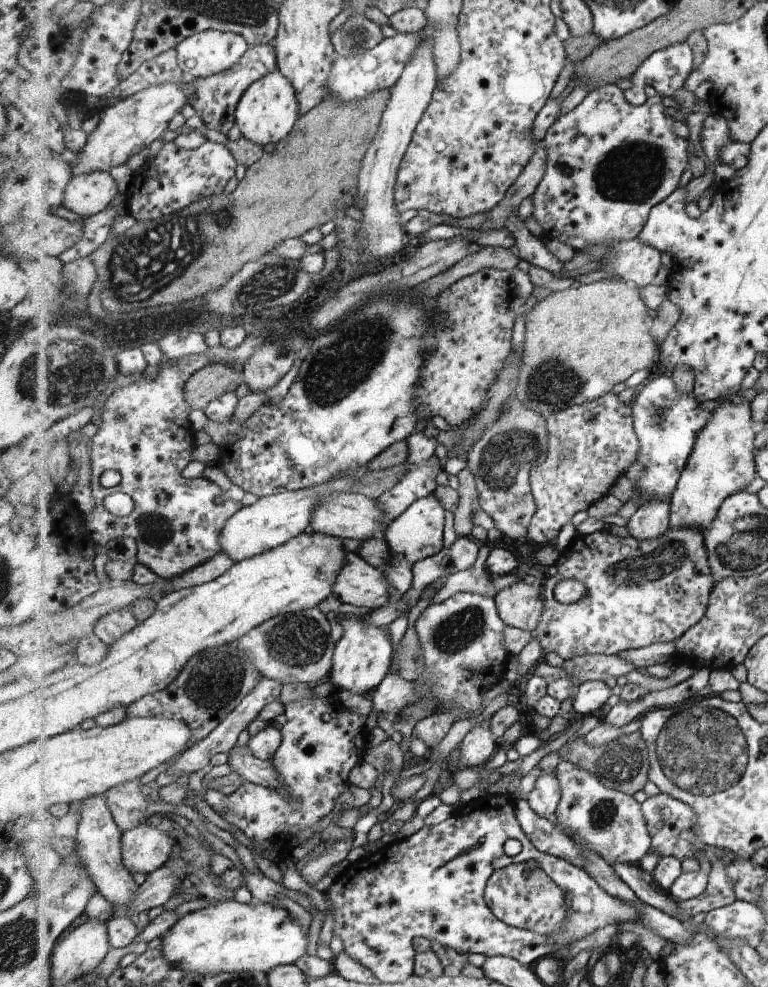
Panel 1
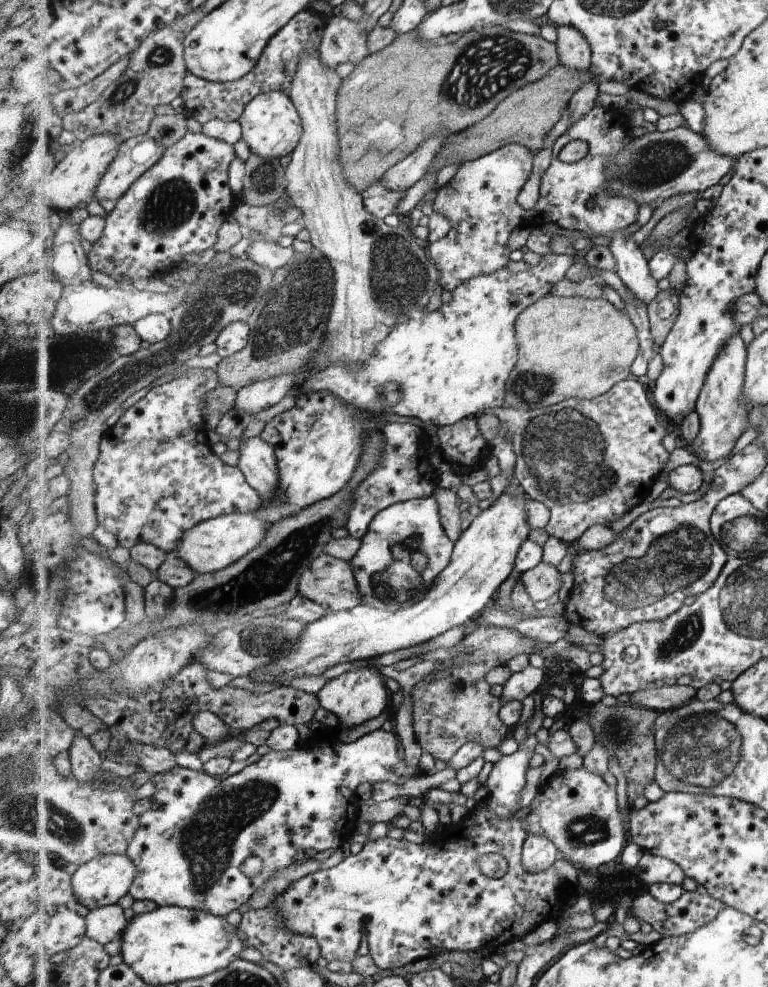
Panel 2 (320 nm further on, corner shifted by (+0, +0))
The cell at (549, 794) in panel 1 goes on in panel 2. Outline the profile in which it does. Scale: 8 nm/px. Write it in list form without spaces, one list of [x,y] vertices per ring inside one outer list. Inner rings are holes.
[[[531,834],[524,843],[524,866],[529,872],[546,872],[559,857],[560,850],[547,836]]]

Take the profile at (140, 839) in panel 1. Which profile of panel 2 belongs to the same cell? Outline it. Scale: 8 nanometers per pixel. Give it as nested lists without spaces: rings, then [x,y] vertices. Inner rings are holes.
[[[105,854],[91,859],[88,864],[73,868],[73,892],[91,909],[117,904],[125,894],[129,893],[137,878],[137,864],[129,854]]]

